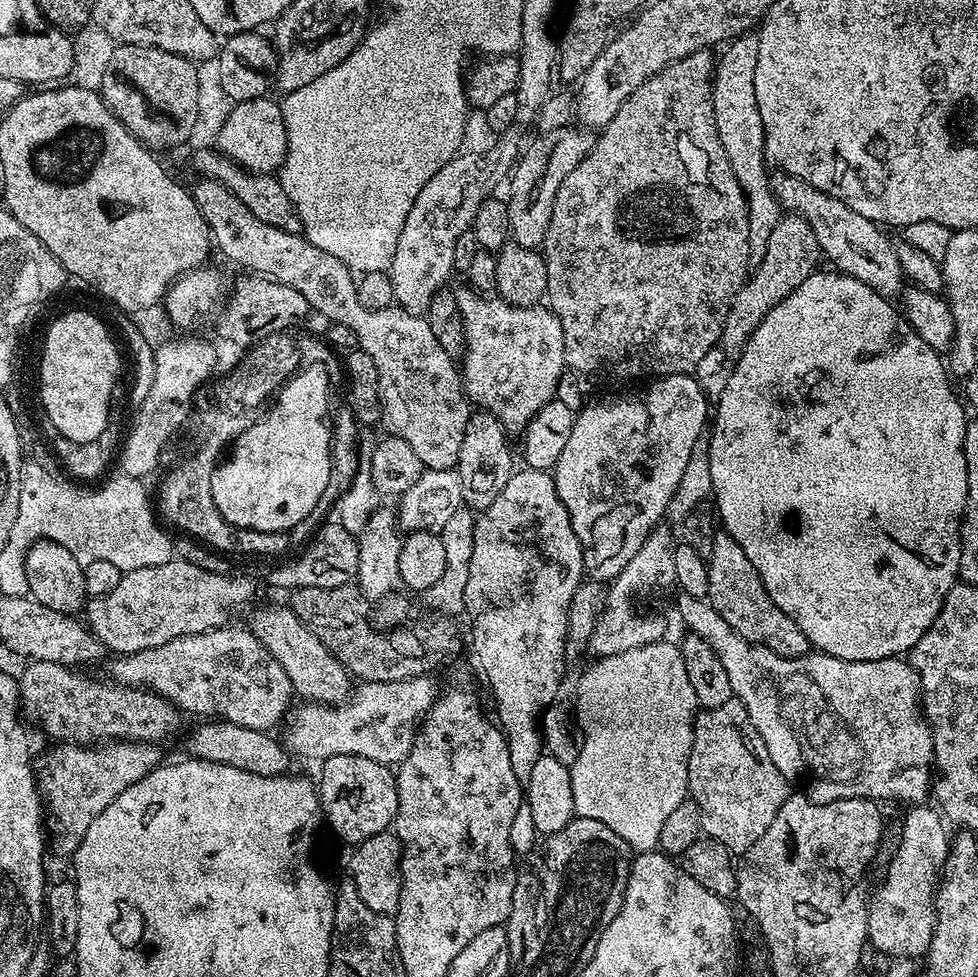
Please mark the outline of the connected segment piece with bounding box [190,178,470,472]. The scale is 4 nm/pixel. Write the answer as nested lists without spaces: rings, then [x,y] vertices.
[[[205,178],[197,179],[197,181],[196,185],[191,185],[190,191],[194,198],[194,202],[198,206],[198,210],[202,214],[202,218],[206,222],[211,243],[215,245],[215,247],[216,244],[220,247],[220,252],[226,259],[233,260],[234,263],[241,264],[242,267],[248,268],[244,270],[247,270],[249,273],[263,274],[269,280],[276,280],[280,284],[290,286],[290,290],[298,290],[298,294],[302,294],[302,298],[306,298],[309,309],[311,309],[315,315],[317,312],[318,315],[325,316],[325,321],[348,326],[356,336],[359,351],[370,354],[370,358],[374,362],[374,370],[376,371],[376,377],[378,378],[378,390],[380,391],[380,424],[382,425],[382,428],[385,428],[383,431],[387,433],[387,435],[402,438],[402,442],[406,442],[406,446],[410,450],[414,450],[414,454],[418,454],[420,463],[424,465],[425,469],[433,472],[448,472],[449,470],[455,469],[456,449],[462,446],[462,438],[466,434],[466,422],[469,418],[470,401],[464,394],[462,378],[458,373],[457,361],[452,354],[447,353],[446,350],[439,345],[438,338],[434,336],[432,329],[428,325],[427,319],[425,319],[423,315],[415,312],[405,312],[404,309],[399,306],[383,308],[382,310],[366,310],[362,304],[358,302],[358,298],[356,297],[356,280],[354,279],[353,273],[345,266],[345,264],[338,262],[338,258],[334,258],[334,254],[326,254],[326,250],[318,250],[318,246],[314,246],[310,243],[303,234],[296,235],[294,233],[287,233],[282,229],[276,229],[274,226],[262,222],[261,219],[256,218],[254,214],[239,201],[230,189],[227,189],[226,186],[219,181]]]

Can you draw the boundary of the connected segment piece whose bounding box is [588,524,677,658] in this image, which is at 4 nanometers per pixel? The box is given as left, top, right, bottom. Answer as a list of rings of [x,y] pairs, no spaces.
[[[660,524],[653,528],[641,549],[626,562],[626,566],[609,583],[602,614],[588,643],[588,648],[595,653],[595,657],[613,656],[626,650],[640,648],[642,645],[661,643],[667,637],[665,635],[670,630],[669,622],[660,614],[642,614],[636,611],[634,604],[634,598],[638,597],[640,592],[647,590],[652,594],[675,587],[674,550],[677,541],[665,526],[667,525]]]

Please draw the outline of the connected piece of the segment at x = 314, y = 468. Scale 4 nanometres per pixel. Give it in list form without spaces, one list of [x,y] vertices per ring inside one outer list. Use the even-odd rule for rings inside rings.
[[[322,363],[308,364],[296,369],[291,376],[288,377],[284,387],[276,393],[271,401],[270,407],[263,413],[265,414],[261,420],[253,419],[252,425],[245,427],[240,435],[235,437],[232,448],[232,453],[228,456],[228,461],[225,464],[220,464],[217,468],[213,467],[210,472],[210,491],[214,498],[214,506],[218,506],[218,514],[222,514],[222,518],[226,518],[226,522],[230,522],[235,528],[249,528],[254,531],[270,531],[291,533],[292,528],[296,528],[303,522],[307,516],[311,517],[315,510],[315,504],[318,498],[321,498],[322,492],[326,489],[326,484],[330,479],[330,468],[332,466],[332,428],[330,427],[330,410],[328,412],[328,390],[330,383],[328,378],[329,369]]]

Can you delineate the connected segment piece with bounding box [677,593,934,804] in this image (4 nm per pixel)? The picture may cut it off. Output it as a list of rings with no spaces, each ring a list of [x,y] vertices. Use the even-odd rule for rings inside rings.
[[[679,593],[678,597],[678,614],[684,622],[686,629],[691,635],[696,635],[704,642],[713,647],[714,654],[721,659],[722,666],[726,669],[726,675],[730,678],[732,695],[740,701],[746,714],[753,726],[758,730],[774,766],[778,766],[786,779],[793,785],[801,784],[803,795],[815,804],[825,804],[835,800],[845,800],[846,798],[862,798],[863,800],[874,800],[885,802],[884,800],[912,800],[908,802],[924,802],[930,796],[930,789],[934,784],[934,757],[932,754],[932,725],[924,719],[922,711],[922,693],[920,691],[920,679],[918,674],[912,669],[911,663],[900,656],[887,656],[881,660],[843,660],[827,656],[825,652],[819,650],[809,651],[807,656],[798,658],[789,658],[788,656],[779,656],[774,654],[774,650],[766,650],[757,644],[746,642],[726,621],[714,610],[712,604],[707,599],[694,598],[693,595]]]

